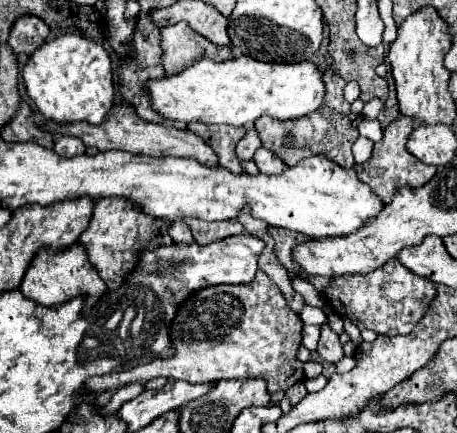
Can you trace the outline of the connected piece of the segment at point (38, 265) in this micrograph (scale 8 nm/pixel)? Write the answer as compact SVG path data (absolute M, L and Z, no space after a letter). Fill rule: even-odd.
M72 244L70 248L66 248L64 252L58 252L58 254L40 250L36 254L36 258L32 260L32 264L26 272L26 278L20 284L20 292L40 306L56 306L56 304L64 304L72 298L84 298L86 314L96 306L96 302L100 300L104 290L106 290L104 280L100 278L98 270L90 264L86 250L80 244Z

